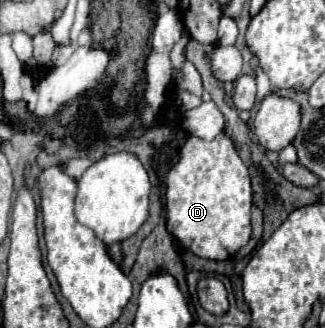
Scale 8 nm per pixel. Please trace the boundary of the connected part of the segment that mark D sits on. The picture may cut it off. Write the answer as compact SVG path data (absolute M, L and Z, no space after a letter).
M225 133L211 141L191 135L181 147L179 161L167 173L167 231L197 257L227 261L251 237L251 205L251 175L233 139Z

